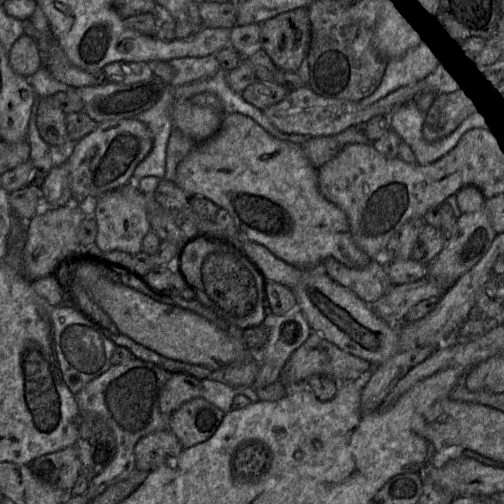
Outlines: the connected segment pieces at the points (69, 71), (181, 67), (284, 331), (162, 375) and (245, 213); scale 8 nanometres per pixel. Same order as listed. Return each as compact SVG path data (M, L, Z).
M26 20L24 34L36 40L43 66L56 80L72 88L101 86L108 82L103 70L85 71L73 65L53 33L40 33Z
M207 55L205 57L180 57L167 62L175 71L174 78L170 84L174 87L210 78L219 71L219 64L214 55Z
M295 305L282 315L271 315L267 306L265 324L269 329L266 344L258 355L258 374L252 384L257 387L276 382L292 353L312 332L301 309Z
M135 357L110 368L88 382L76 395L80 414L101 418L115 440L115 455L109 465L89 480L85 492L88 500L102 494L109 486L127 479L135 467L134 448L137 442L155 431L168 430L169 417L159 408L159 393L173 373Z
M224 114L221 126L216 134L202 143L195 144L193 149L179 163L176 168L174 183L188 196L204 197L214 202L218 207L227 210L232 217L236 228L240 232L244 233L249 240L265 246L276 257L280 258L289 265L303 270L316 269L316 267L322 265L326 258L332 257L349 268L362 269L372 260L355 244L351 234L349 221L344 211L336 204L327 200L320 193L318 188L318 170L310 163L302 145L273 137L254 120L243 114Z

